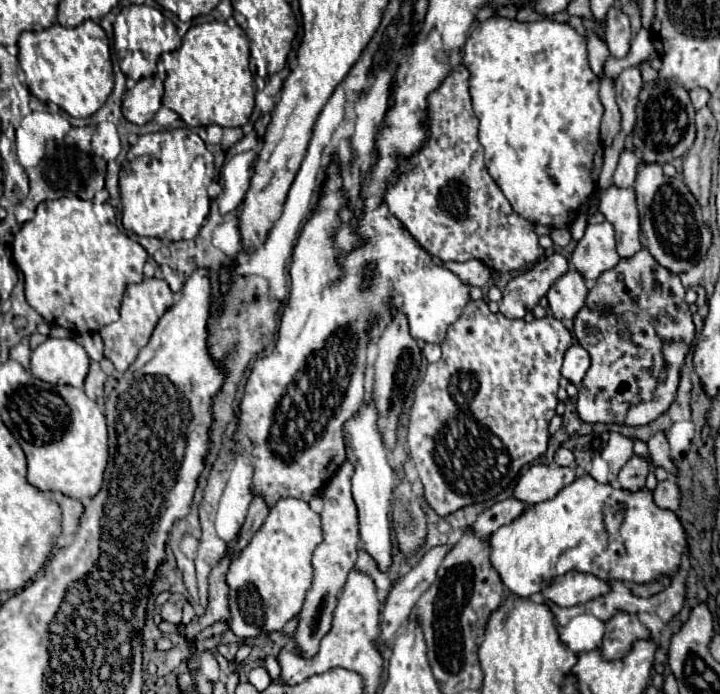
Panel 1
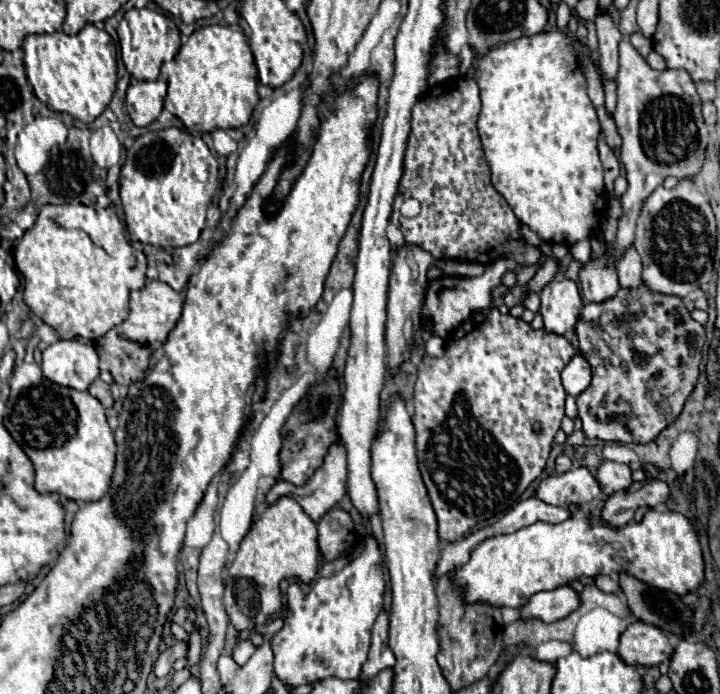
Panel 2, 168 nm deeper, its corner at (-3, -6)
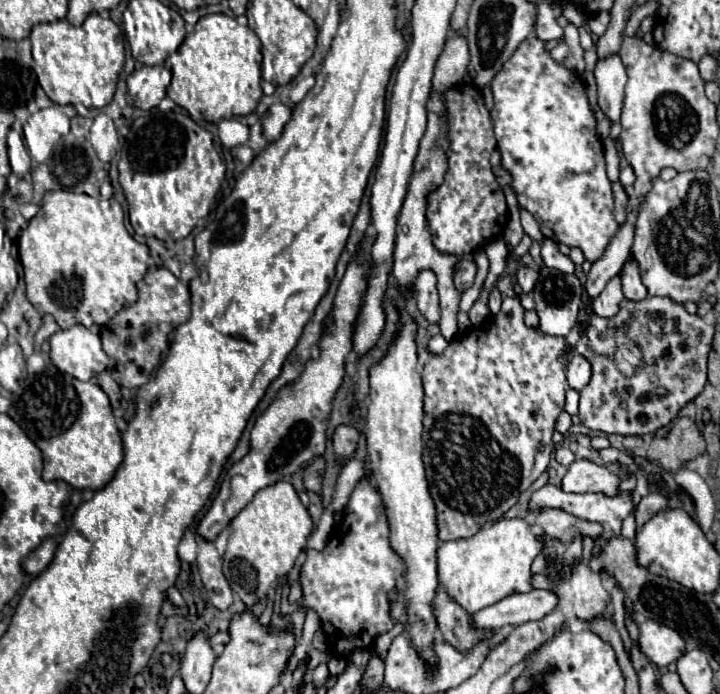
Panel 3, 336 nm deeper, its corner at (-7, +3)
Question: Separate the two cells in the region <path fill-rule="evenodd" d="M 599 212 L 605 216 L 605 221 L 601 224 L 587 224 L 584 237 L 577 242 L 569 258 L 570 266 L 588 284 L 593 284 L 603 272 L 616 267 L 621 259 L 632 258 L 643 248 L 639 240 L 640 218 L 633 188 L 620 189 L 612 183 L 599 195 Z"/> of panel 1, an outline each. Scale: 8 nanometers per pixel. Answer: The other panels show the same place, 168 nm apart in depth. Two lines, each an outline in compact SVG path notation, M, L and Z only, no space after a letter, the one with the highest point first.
M615 184L599 195L599 212L615 231L616 253L621 259L632 258L641 250L640 218L633 188L620 189Z
M610 222L587 224L585 231L569 263L588 284L593 284L603 272L616 267L621 258L616 253L615 231Z

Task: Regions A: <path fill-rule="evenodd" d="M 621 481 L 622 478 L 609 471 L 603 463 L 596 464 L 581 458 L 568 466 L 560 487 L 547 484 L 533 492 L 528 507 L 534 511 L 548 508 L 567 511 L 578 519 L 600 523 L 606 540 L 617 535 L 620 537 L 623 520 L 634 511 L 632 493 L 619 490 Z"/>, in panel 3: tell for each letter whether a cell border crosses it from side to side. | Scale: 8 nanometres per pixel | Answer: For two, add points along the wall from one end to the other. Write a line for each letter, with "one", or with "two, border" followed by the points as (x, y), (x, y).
A: two, border (560, 488), (566, 492), (601, 492), (608, 495), (617, 494), (619, 491)

